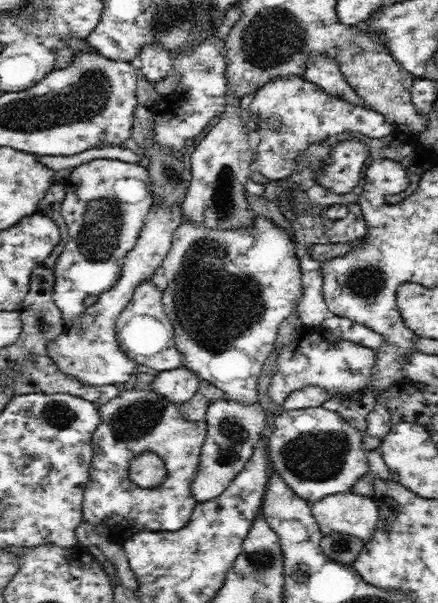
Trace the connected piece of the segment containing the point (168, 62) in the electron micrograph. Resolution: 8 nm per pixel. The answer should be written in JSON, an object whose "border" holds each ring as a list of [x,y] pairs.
{"border":[[[146,43],[138,59],[142,61],[141,72],[153,85],[173,71],[172,56],[159,43]]]}

